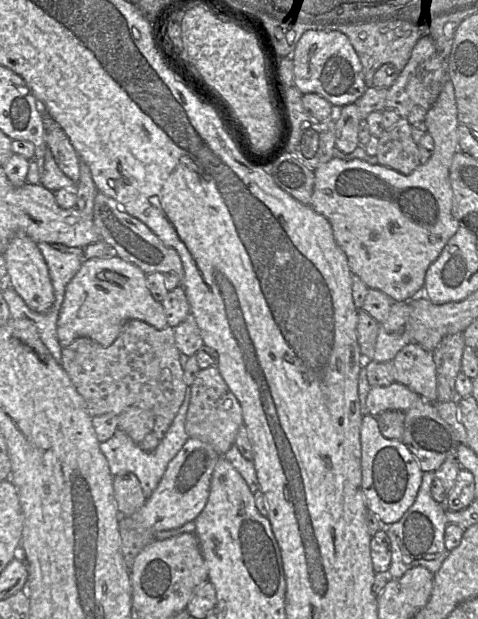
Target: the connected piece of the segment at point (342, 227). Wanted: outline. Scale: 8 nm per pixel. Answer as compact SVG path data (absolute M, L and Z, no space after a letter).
M450 81L428 109L425 124L433 138L434 151L426 163L420 164L408 175L360 159L343 160L336 157L314 170L310 206L330 222L334 239L345 252L351 272L359 276L368 288L384 292L393 302L410 301L424 294L425 275L430 264L438 258L459 227L459 221L452 213L453 191L449 180L453 156L459 151L457 105Z

